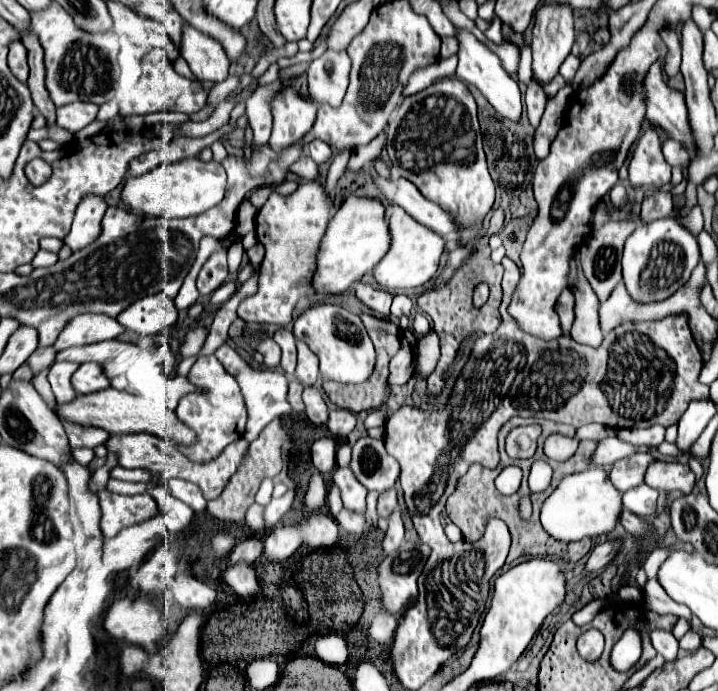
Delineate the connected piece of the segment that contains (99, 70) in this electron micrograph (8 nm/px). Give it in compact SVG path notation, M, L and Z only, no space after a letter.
M51 1L49 7L31 13L31 33L37 35L41 47L45 49L45 67L47 67L47 91L51 95L51 101L61 107L73 101L89 101L95 105L103 105L113 99L117 91L117 79L119 79L119 65L117 65L117 53L119 53L119 43L117 35L113 31L101 31L101 33L89 33L81 31L75 23L73 17L55 1Z

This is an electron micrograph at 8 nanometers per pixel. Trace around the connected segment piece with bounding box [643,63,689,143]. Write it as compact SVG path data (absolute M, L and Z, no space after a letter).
M653 63L643 79L645 87L645 119L659 123L667 129L671 139L689 139L685 123L685 97L681 91L669 89L663 79L661 63Z

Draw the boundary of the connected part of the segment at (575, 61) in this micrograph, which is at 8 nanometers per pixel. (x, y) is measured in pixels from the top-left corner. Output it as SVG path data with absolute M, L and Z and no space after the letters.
M569 55L565 61L563 61L563 65L561 65L561 75L567 79L567 83L571 83L571 77L573 77L573 73L575 73L575 69L579 67L579 63L581 63L581 59L579 57L575 57L575 55Z

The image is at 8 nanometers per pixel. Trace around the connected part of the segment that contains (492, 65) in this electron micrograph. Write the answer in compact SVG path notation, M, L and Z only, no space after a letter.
M461 29L457 33L457 39L461 43L459 47L459 65L455 71L455 77L459 77L465 83L475 85L485 97L487 101L497 109L497 113L501 113L505 119L511 121L519 121L521 117L521 97L519 97L519 85L515 79L511 79L511 75L501 67L501 61L495 53L491 53L473 33Z

